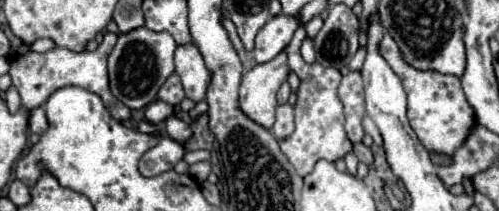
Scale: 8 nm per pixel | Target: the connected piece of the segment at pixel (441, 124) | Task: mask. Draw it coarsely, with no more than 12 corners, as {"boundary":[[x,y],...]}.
{"boundary":[[391,35],[407,119],[427,151],[453,157],[477,125],[461,79],[419,71]]}

